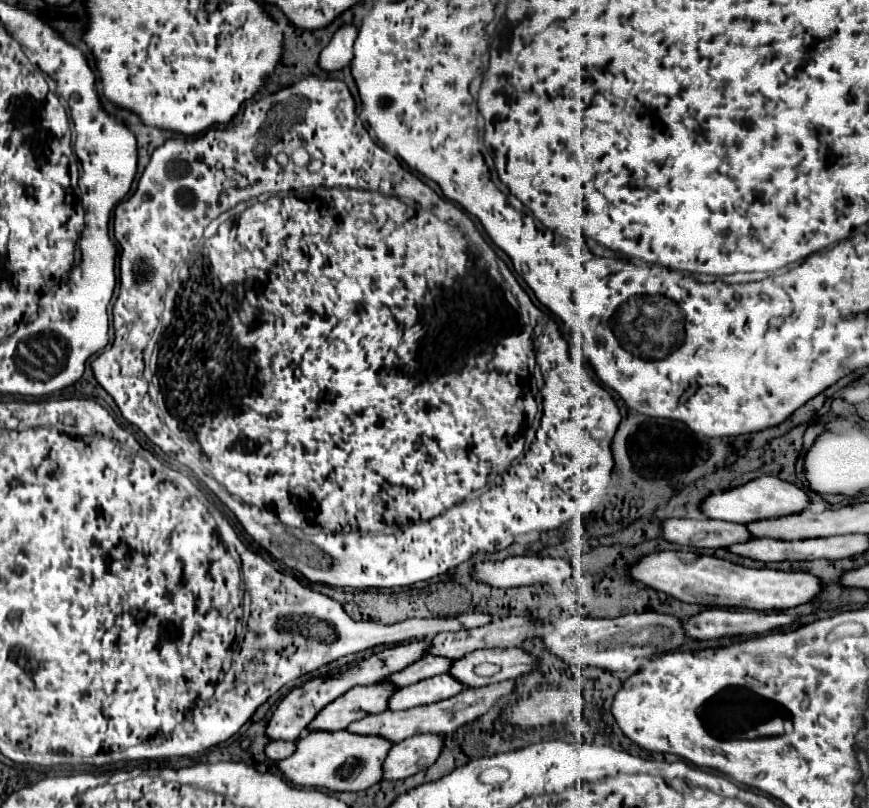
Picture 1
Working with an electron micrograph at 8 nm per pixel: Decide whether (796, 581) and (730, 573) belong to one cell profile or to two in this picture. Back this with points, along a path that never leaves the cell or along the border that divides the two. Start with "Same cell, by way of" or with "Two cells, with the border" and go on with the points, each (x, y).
Same cell, by way of (761, 587)

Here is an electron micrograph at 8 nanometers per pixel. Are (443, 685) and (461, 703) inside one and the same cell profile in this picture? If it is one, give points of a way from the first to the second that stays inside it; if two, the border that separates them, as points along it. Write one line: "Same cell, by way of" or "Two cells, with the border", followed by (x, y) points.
Two cells, with the border (387, 709), (402, 711), (415, 708), (416, 706), (435, 704), (440, 702), (440, 700), (456, 696), (456, 694), (459, 694), (467, 687)

